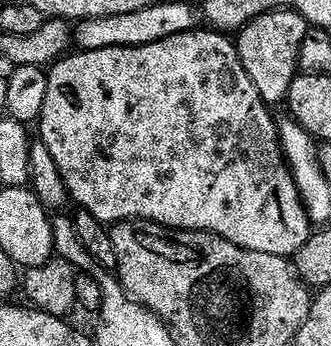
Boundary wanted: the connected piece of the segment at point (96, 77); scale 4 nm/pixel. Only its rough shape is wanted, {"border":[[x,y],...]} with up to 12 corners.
{"border":[[223,32],[76,51],[39,140],[105,227],[295,258],[280,131]]}

